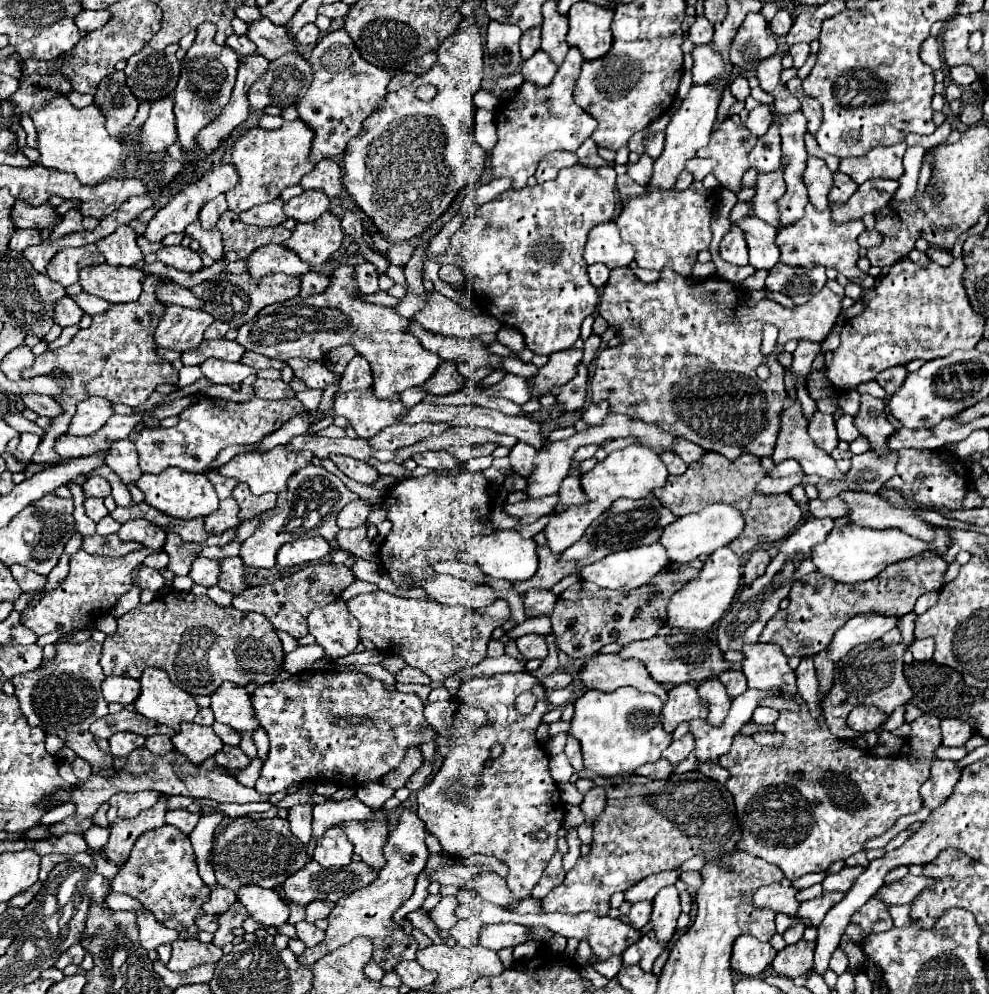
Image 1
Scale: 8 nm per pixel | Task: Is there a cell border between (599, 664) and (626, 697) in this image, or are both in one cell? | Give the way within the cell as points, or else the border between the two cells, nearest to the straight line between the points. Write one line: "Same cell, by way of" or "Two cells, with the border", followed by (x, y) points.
Two cells, with the border (587, 690), (612, 692), (616, 691), (616, 689), (630, 686), (642, 693), (654, 694), (665, 702)

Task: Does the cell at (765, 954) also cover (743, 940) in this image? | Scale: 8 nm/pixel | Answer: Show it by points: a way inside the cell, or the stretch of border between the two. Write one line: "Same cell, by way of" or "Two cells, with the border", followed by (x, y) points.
Same cell, by way of (765, 948)

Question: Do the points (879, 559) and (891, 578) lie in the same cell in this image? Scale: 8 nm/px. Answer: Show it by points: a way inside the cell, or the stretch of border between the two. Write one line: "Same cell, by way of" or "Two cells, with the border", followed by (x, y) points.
Two cells, with the border (861, 582), (877, 577), (890, 565), (912, 560)

